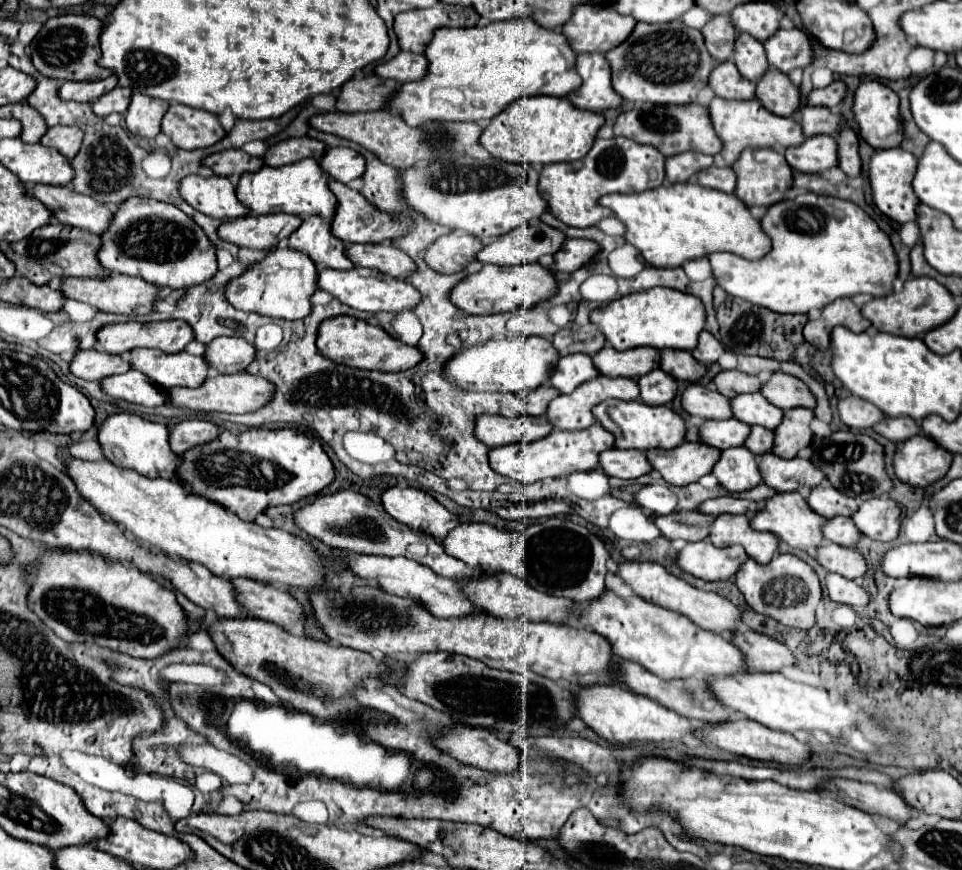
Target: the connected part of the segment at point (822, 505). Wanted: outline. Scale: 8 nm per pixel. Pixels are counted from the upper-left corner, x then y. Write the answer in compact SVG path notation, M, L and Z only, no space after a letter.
M823 483L811 489L807 503L815 513L821 517L831 517L831 515L853 515L857 509L857 501L849 495L843 495L835 487Z

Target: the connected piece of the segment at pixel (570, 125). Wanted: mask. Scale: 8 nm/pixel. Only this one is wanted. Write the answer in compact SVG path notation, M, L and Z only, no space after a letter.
M529 95L513 101L495 115L483 129L479 143L491 153L491 157L507 163L547 165L557 161L575 161L587 155L595 141L595 133L603 123L603 115L577 109L565 97Z

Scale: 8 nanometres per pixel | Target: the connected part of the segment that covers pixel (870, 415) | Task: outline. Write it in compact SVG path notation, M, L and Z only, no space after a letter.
M849 395L837 403L839 419L851 429L867 429L881 421L885 415L865 399Z

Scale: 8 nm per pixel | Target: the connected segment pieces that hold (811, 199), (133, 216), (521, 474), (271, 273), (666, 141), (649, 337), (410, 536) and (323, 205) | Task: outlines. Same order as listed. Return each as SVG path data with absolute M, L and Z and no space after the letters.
M803 193L797 195L793 201L783 199L767 207L767 213L761 219L761 229L771 239L771 251L765 257L749 261L733 253L709 255L717 285L733 297L763 305L775 313L809 313L811 309L821 309L823 305L829 305L839 297L851 297L857 293L883 297L891 291L891 283L897 275L897 257L891 247L891 241L877 227L877 223L859 205L851 201L817 193Z
M147 197L125 199L113 211L109 229L99 237L99 263L109 273L127 273L157 287L171 289L199 285L217 273L215 247L201 227L171 203Z
M593 423L587 429L579 431L561 431L553 429L547 437L533 443L509 443L489 449L489 465L493 471L511 477L519 483L535 483L543 479L563 477L575 471L591 471L597 465L599 451L613 447L613 435L605 431L599 423Z
M275 247L265 253L263 261L253 263L243 275L233 277L225 285L225 297L241 311L253 311L277 319L303 319L311 311L309 297L315 293L317 267L315 263L291 247Z
M637 103L635 109L625 111L617 117L613 125L613 133L633 139L635 143L647 143L659 149L663 155L675 155L683 151L699 151L707 155L715 155L721 151L721 141L713 131L707 109L699 103L689 105L655 105L655 103Z
M651 287L647 291L631 293L599 309L593 309L589 319L597 327L601 327L607 343L619 351L633 347L691 351L705 327L705 307L697 297L691 297L687 293L679 293L669 287Z
M339 491L333 495L319 495L313 503L305 505L295 513L295 523L313 539L323 541L329 547L367 553L367 555L383 555L383 557L407 557L417 563L431 567L437 575L463 581L475 579L475 569L467 567L463 561L447 555L443 545L435 541L425 531L413 531L407 525L395 521L381 503L373 503L361 493L355 491Z
M301 159L299 163L283 165L283 167L267 167L263 165L255 173L243 173L237 183L237 199L249 207L251 213L267 215L267 213L291 213L299 217L319 215L323 219L331 219L335 211L335 195L327 187L327 173L319 167L315 159Z

